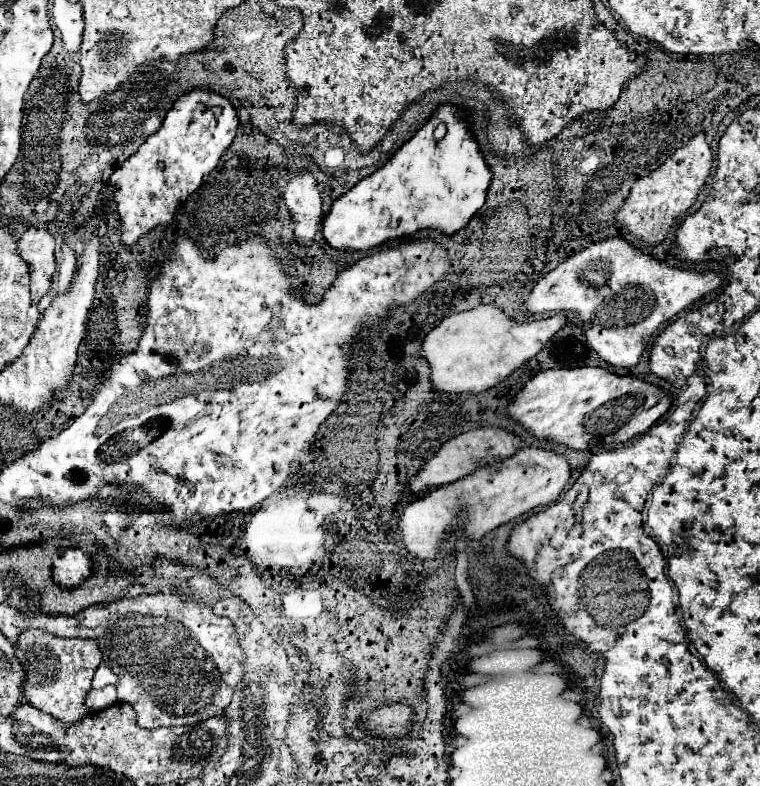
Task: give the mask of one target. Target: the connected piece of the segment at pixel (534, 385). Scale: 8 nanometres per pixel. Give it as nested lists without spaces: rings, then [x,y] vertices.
[[[586,365],[574,369],[540,371],[516,395],[516,399],[508,407],[508,415],[520,425],[524,425],[538,439],[552,439],[572,449],[590,449],[594,445],[620,445],[634,435],[646,433],[662,415],[668,413],[670,405],[672,397],[652,383],[646,383],[632,375],[616,375],[608,369]]]

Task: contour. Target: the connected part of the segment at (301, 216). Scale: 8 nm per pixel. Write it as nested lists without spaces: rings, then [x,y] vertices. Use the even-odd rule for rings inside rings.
[[[310,171],[296,173],[284,189],[284,201],[286,207],[290,207],[292,221],[296,223],[296,241],[300,245],[312,245],[322,219],[322,201],[314,175]]]

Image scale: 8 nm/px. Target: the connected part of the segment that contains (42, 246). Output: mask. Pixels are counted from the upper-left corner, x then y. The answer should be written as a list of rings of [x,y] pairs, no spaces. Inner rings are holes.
[[[30,227],[20,243],[18,251],[22,259],[32,267],[30,291],[32,303],[38,303],[50,289],[50,277],[54,273],[54,237],[46,229]]]

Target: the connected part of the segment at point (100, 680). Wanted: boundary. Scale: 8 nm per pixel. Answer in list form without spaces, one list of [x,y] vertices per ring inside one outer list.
[[[102,661],[100,667],[98,667],[98,671],[96,671],[96,675],[94,675],[94,683],[92,683],[92,687],[98,689],[98,687],[110,685],[110,683],[118,683],[118,675],[114,675],[114,673],[110,671],[110,667]]]

